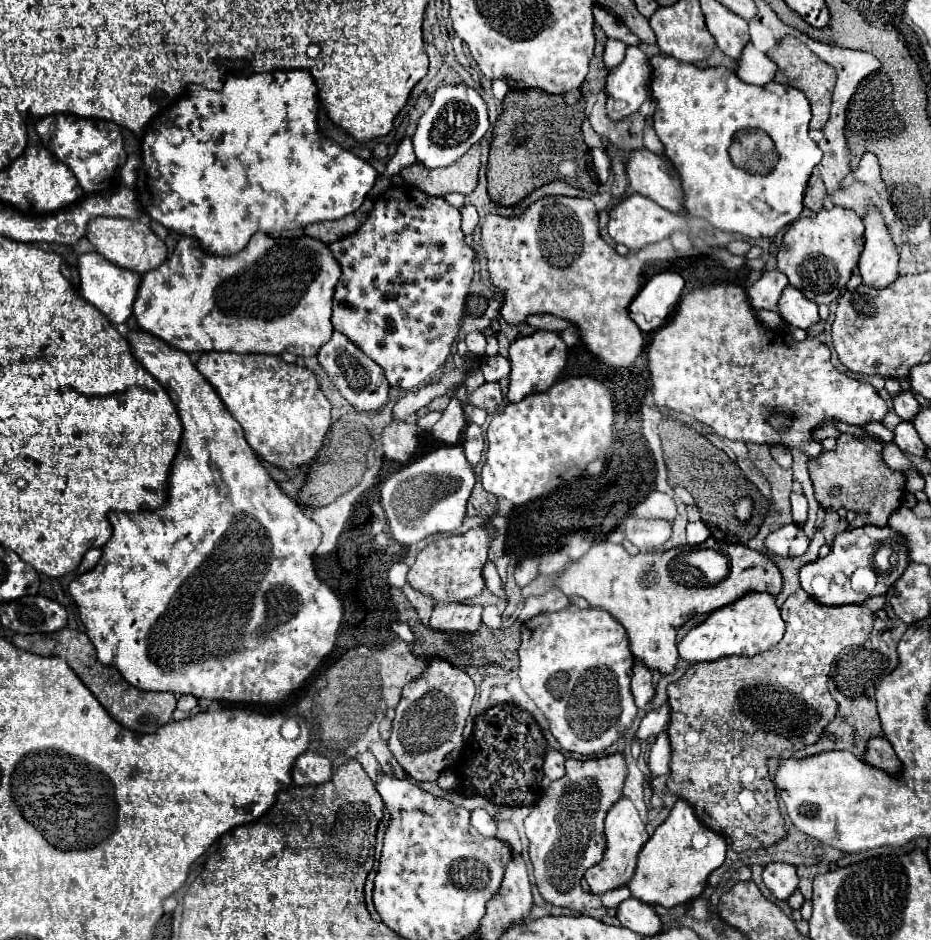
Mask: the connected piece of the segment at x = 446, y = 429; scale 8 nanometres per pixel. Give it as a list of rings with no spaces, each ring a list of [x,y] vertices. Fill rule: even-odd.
[[[451,399],[447,409],[443,411],[443,417],[435,423],[431,433],[443,443],[457,443],[465,425],[467,425],[467,421],[465,421],[463,409],[459,407],[459,401]]]

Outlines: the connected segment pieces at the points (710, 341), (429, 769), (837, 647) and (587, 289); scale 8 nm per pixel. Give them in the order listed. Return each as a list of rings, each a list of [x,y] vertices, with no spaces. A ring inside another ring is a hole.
[[[731,283],[705,285],[683,295],[673,319],[655,331],[647,349],[653,403],[659,409],[691,415],[693,419],[707,423],[717,435],[731,441],[783,445],[787,449],[799,449],[807,457],[817,457],[823,451],[821,441],[815,439],[815,429],[831,425],[831,421],[843,421],[847,425],[861,427],[869,421],[883,421],[887,415],[887,405],[869,383],[861,383],[847,377],[845,373],[839,373],[829,359],[829,347],[817,337],[797,341],[783,329],[765,329],[749,303],[747,291]],[[773,413],[787,415],[791,419],[789,427],[775,431],[767,421]]]
[[[433,659],[427,665],[425,673],[417,681],[409,683],[403,689],[403,697],[395,709],[393,731],[391,731],[391,737],[387,743],[389,743],[389,749],[395,755],[397,763],[407,771],[407,775],[411,779],[415,779],[415,781],[437,781],[441,771],[455,765],[455,761],[461,757],[461,749],[463,749],[461,733],[465,727],[465,719],[469,715],[473,695],[475,695],[475,687],[473,687],[471,677],[465,671],[453,667],[451,663],[439,661],[439,659]]]
[[[799,589],[795,595],[787,597],[787,601],[783,603],[781,607],[781,617],[783,621],[787,623],[787,631],[785,631],[785,637],[769,651],[757,655],[757,657],[723,657],[721,661],[709,661],[709,663],[695,663],[691,665],[685,675],[671,683],[667,687],[667,695],[669,695],[669,707],[671,707],[671,721],[669,721],[669,741],[671,741],[671,773],[669,773],[669,779],[667,779],[667,787],[671,789],[671,793],[675,793],[679,799],[685,799],[693,809],[695,809],[695,815],[697,819],[713,829],[715,833],[723,835],[723,837],[729,837],[731,843],[733,843],[733,851],[735,853],[741,853],[745,849],[759,849],[759,847],[769,847],[773,845],[777,839],[781,839],[787,831],[785,831],[785,825],[783,825],[783,819],[781,819],[781,813],[779,813],[779,803],[777,803],[777,795],[775,795],[775,785],[769,777],[769,771],[767,771],[767,759],[773,757],[773,755],[779,755],[783,749],[801,749],[805,745],[813,745],[819,741],[823,729],[827,727],[827,723],[833,721],[835,717],[835,711],[837,711],[837,703],[833,701],[833,697],[829,695],[829,689],[827,689],[827,675],[829,675],[829,667],[833,663],[833,659],[839,655],[839,651],[843,651],[845,647],[861,647],[867,637],[871,635],[873,631],[873,621],[875,621],[875,613],[879,609],[883,609],[883,605],[887,603],[885,595],[879,595],[879,597],[871,597],[867,599],[865,603],[861,605],[839,605],[839,607],[827,607],[827,605],[819,605],[817,601],[813,601],[811,597],[807,597],[807,593],[803,589]]]
[[[557,195],[543,197],[531,203],[523,215],[503,217],[497,213],[489,213],[481,225],[481,249],[487,257],[489,283],[499,293],[499,315],[505,319],[507,325],[517,327],[525,323],[527,315],[549,313],[571,321],[587,349],[609,367],[631,367],[641,355],[643,333],[629,319],[629,305],[639,293],[639,275],[645,261],[639,253],[629,253],[623,257],[603,241],[603,237],[599,235],[597,209],[591,199]],[[549,239],[553,239],[553,247],[547,245]],[[555,257],[561,259],[559,265],[553,263]]]

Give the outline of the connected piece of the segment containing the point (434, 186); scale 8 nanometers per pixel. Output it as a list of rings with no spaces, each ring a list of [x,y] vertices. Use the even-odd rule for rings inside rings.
[[[473,145],[457,163],[443,167],[443,169],[423,169],[421,165],[405,167],[399,175],[415,189],[421,189],[431,195],[447,195],[447,193],[461,193],[469,195],[477,187],[477,173],[479,173],[479,157],[481,147]]]

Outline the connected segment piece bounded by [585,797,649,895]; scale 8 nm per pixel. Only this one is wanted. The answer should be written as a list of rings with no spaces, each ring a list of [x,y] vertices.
[[[621,797],[611,807],[611,811],[607,813],[607,819],[605,819],[605,839],[607,839],[607,845],[605,845],[603,859],[597,865],[593,865],[591,869],[587,869],[587,873],[585,873],[585,881],[589,883],[591,891],[597,893],[597,895],[605,893],[605,891],[611,891],[611,889],[617,889],[617,887],[623,887],[623,885],[629,883],[629,879],[635,873],[637,853],[641,851],[641,847],[649,839],[645,823],[639,819],[639,813],[637,813],[635,805],[629,799]]]

